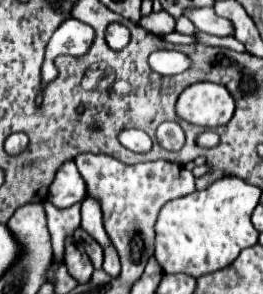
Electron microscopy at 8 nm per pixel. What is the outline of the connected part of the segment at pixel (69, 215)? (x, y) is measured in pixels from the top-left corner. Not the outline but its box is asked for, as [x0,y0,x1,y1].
[45,202,81,261]

